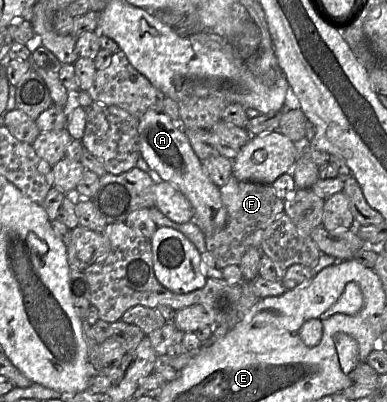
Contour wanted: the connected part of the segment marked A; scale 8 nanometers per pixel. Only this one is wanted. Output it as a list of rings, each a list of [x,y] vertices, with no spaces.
[[[148,110],[138,122],[140,156],[156,171],[164,182],[177,187],[194,209],[194,221],[204,234],[213,233],[226,224],[227,211],[222,202],[220,188],[208,177],[200,160],[181,128],[167,114]]]

